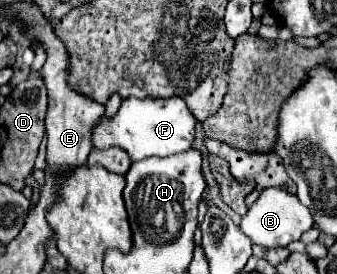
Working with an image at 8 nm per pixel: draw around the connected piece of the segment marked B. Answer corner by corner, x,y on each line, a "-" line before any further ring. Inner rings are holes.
267,188
261,192
259,200
249,208
249,212
241,220
241,232
251,238
253,244
263,248
279,248
287,246
301,238
303,232
307,232
313,226
313,216
307,206
303,206
293,194
289,194
283,188

